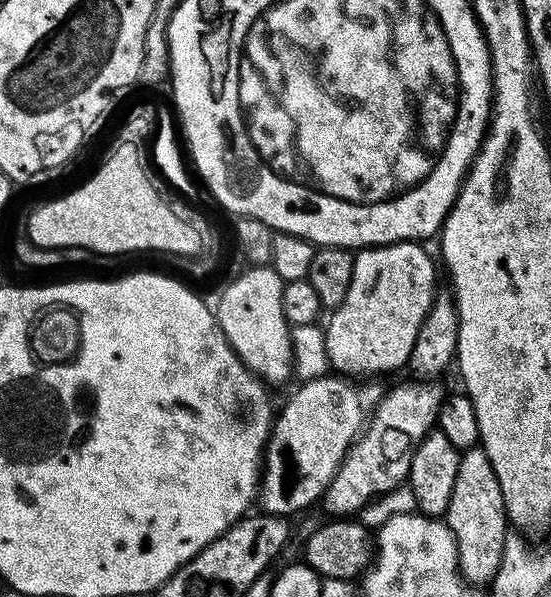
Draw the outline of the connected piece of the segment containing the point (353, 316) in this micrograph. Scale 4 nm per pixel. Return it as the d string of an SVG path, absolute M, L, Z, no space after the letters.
M417 242L382 244L370 246L354 255L355 270L351 274L351 290L338 308L328 313L329 325L324 325L326 352L329 368L346 378L381 378L384 372L404 369L411 358L419 326L431 310L431 302L438 291L437 272L433 269L433 260Z

